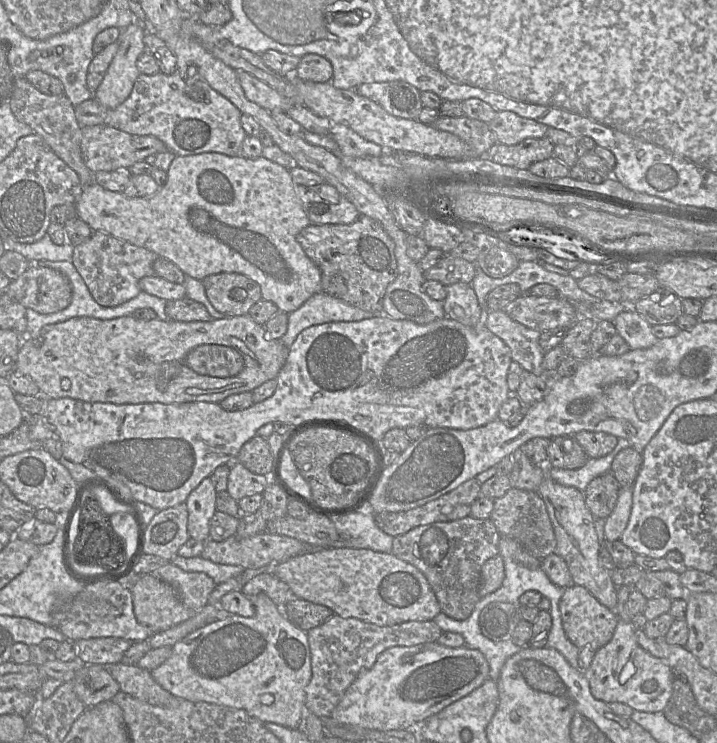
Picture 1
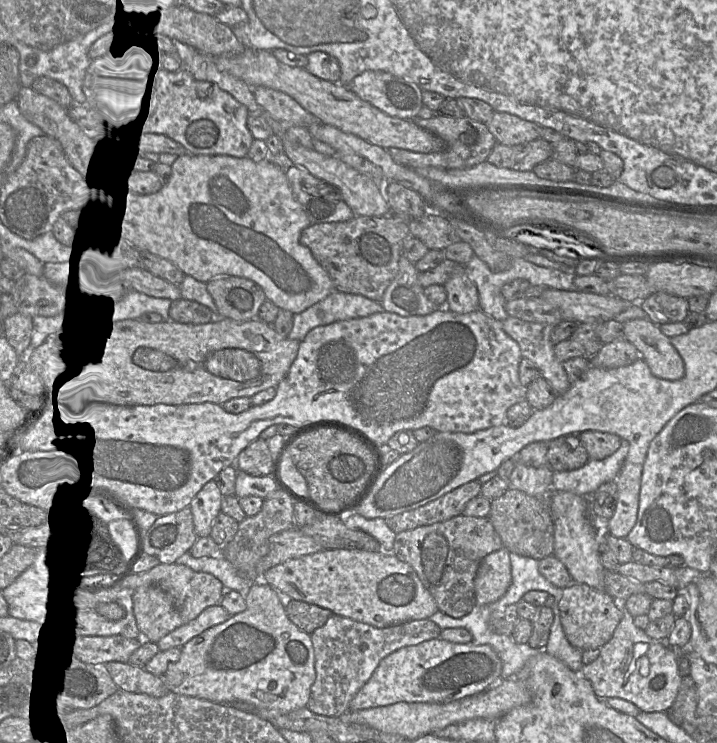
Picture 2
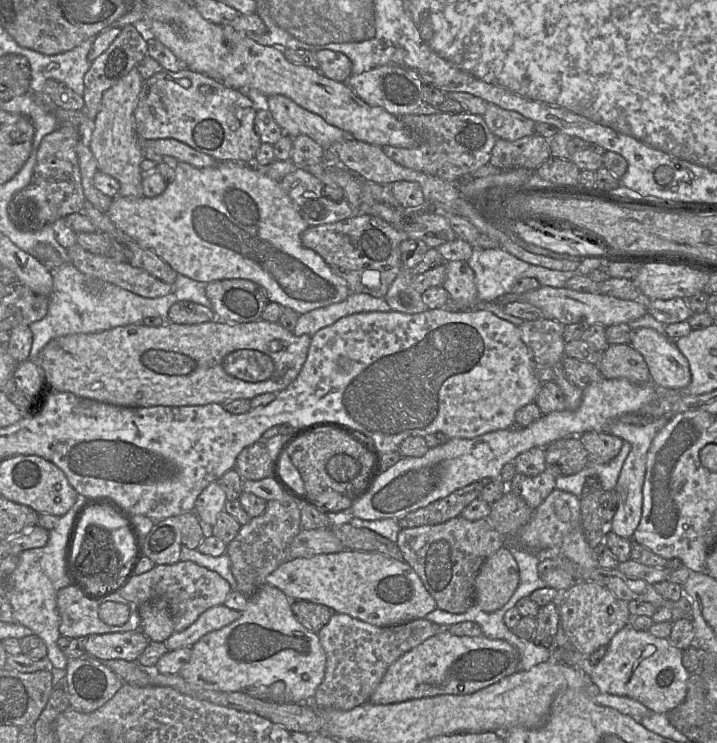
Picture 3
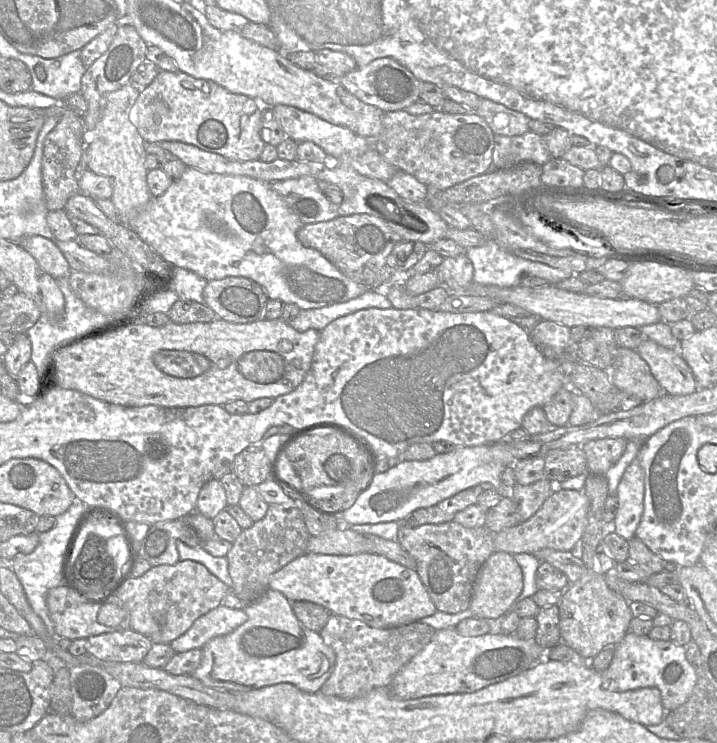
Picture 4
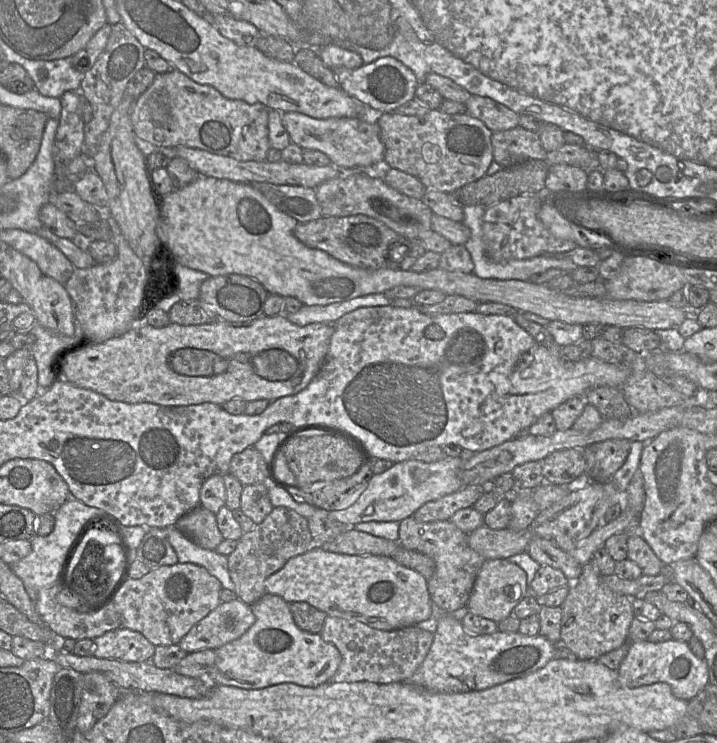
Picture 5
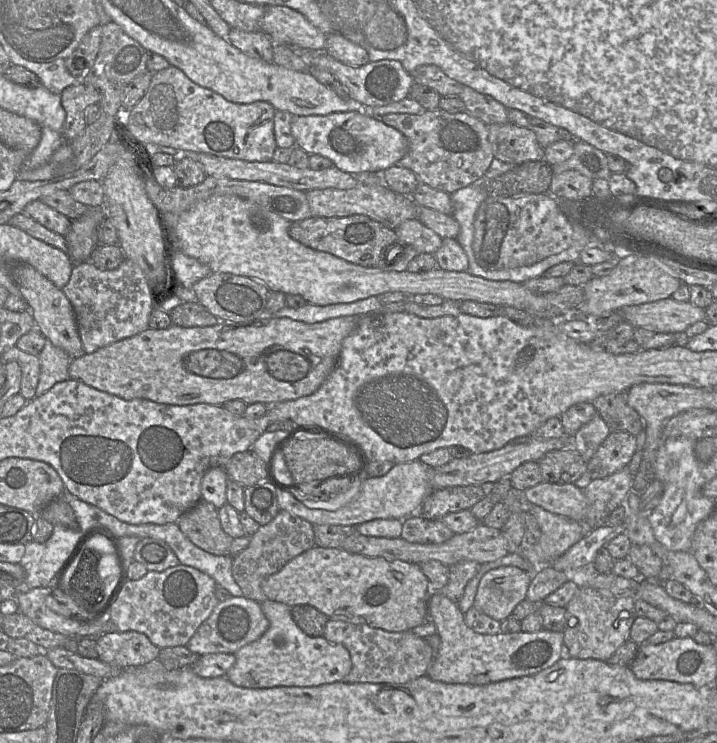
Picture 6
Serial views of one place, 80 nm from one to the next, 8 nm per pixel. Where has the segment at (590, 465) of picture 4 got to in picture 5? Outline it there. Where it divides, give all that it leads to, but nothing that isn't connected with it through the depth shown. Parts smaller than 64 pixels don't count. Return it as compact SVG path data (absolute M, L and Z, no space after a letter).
M608 439L584 448L585 474L594 482L609 482L626 461L631 448L627 439Z

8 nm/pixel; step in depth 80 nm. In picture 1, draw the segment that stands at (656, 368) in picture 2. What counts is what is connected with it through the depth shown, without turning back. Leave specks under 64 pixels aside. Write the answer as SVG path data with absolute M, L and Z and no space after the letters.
M625 310L614 319L614 325L631 349L645 349L658 338L652 333L652 325L635 310Z

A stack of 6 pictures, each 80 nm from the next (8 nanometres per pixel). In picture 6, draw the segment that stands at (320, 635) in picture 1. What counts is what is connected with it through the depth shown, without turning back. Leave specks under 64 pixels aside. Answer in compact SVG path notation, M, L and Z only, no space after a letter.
M329 619L323 637L330 643L341 644L348 650L352 668L344 678L346 683L406 683L426 676L434 658L434 650L427 641L412 631L388 632L365 624Z

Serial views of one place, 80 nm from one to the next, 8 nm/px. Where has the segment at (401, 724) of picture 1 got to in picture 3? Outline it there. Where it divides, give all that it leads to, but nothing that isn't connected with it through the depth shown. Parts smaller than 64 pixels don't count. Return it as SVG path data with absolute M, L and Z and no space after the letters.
M446 630L392 663L368 702L387 705L439 695L473 694L519 672L519 664L519 650L506 641L483 635L459 637Z

